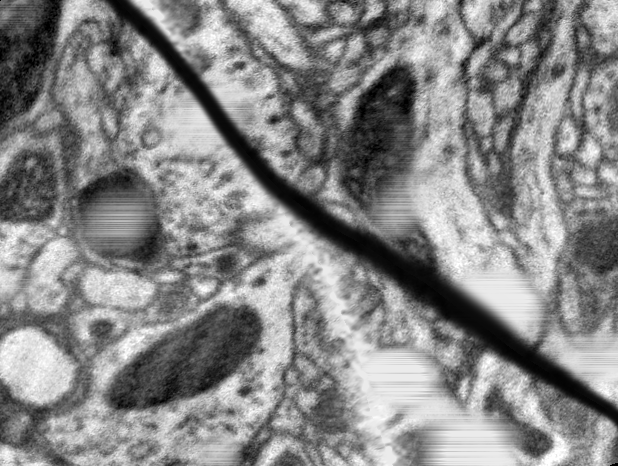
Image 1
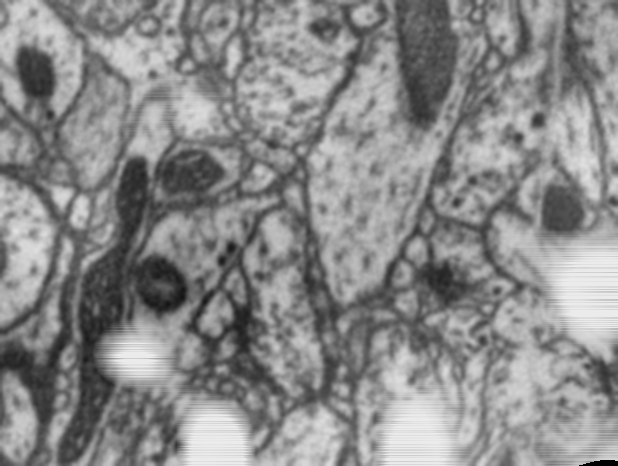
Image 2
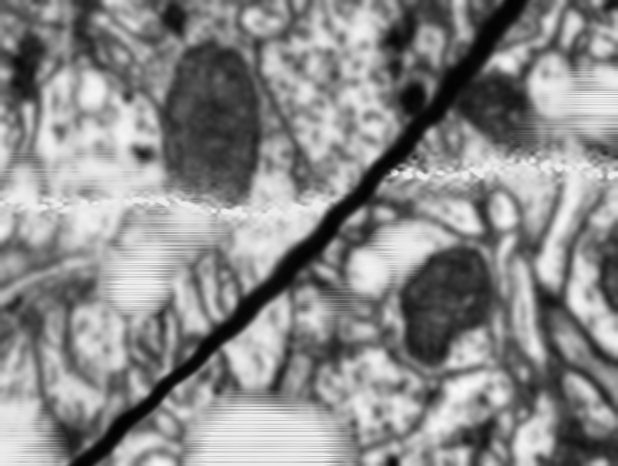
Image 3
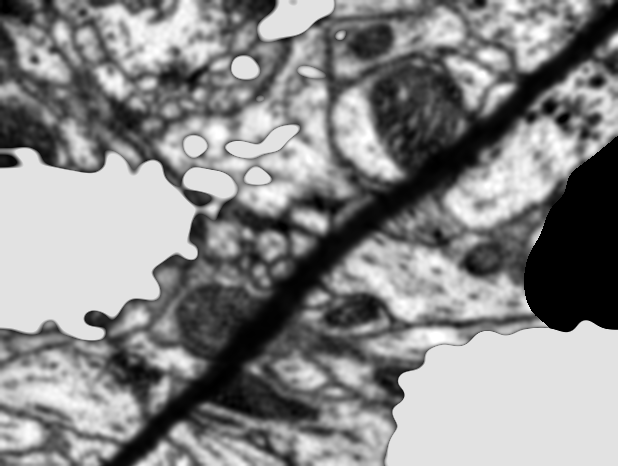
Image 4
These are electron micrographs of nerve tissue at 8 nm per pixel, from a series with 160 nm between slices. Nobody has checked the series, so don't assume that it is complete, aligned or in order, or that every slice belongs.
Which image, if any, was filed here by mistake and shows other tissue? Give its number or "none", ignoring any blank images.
1

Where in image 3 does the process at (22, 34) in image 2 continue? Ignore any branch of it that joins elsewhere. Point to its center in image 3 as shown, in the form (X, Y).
(553, 85)

